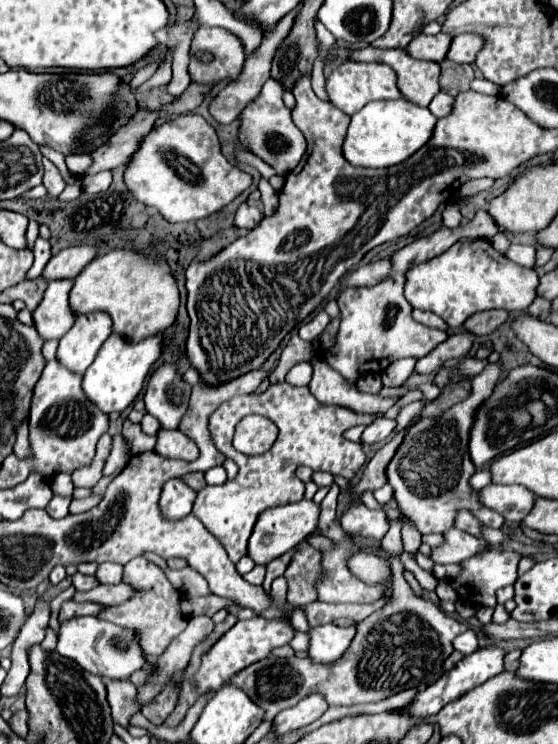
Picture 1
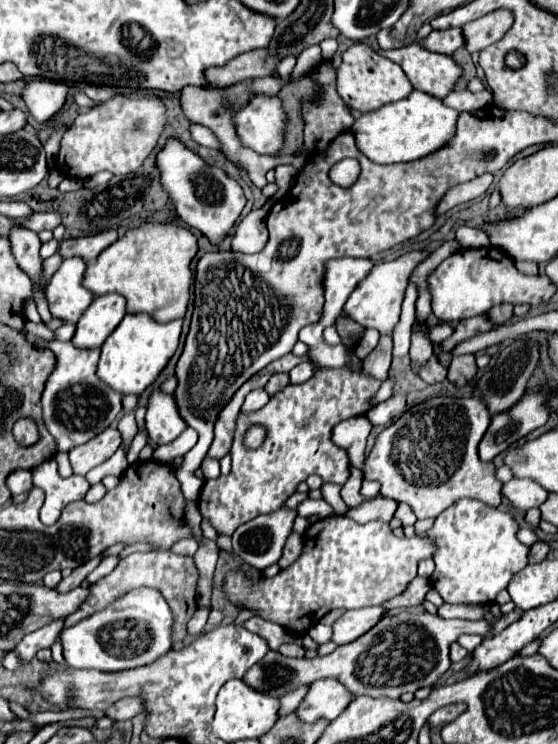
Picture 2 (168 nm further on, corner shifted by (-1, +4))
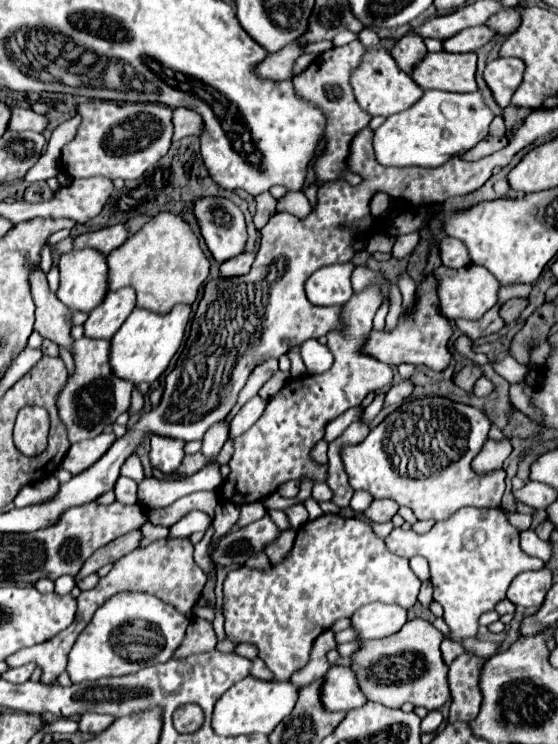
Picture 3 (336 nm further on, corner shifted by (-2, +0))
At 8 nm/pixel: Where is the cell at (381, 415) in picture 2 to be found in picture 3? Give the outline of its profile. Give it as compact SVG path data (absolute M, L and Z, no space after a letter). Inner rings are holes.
M400 382L400 384L392 384L390 390L386 392L386 400L384 406L402 406L404 400L412 394L412 382Z

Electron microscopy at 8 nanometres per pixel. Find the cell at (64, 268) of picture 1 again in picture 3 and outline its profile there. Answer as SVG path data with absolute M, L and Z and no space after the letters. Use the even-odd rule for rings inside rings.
M116 224L112 228L104 228L98 232L88 232L78 238L74 238L74 250L92 248L102 252L104 256L110 254L114 248L118 248L126 240L126 228L122 224Z

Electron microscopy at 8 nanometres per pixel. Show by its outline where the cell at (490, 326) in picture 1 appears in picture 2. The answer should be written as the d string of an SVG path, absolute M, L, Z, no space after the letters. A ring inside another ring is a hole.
M497 304L497 306L491 308L487 314L489 314L489 318L491 318L495 324L505 324L507 320L513 318L513 306L511 306L511 304Z

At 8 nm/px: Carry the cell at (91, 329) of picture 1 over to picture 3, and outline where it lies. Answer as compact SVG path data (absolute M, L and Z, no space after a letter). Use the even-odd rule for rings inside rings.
M132 288L108 292L102 304L88 314L88 320L84 322L84 336L110 340L114 332L124 324L128 314L134 310L134 306L136 294Z

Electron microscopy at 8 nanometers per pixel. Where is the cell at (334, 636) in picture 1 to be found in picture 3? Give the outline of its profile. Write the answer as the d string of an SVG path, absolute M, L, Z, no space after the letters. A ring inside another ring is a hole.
M366 604L358 612L354 612L352 630L356 632L356 640L372 640L384 638L388 634L398 632L406 618L406 610L394 604Z

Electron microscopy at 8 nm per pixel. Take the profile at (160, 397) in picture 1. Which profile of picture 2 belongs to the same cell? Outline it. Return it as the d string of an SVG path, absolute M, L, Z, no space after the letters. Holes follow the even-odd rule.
M155 390L149 398L145 424L151 440L159 446L173 442L187 428L187 424L183 424L183 418L177 412L173 396L163 394L161 390Z

